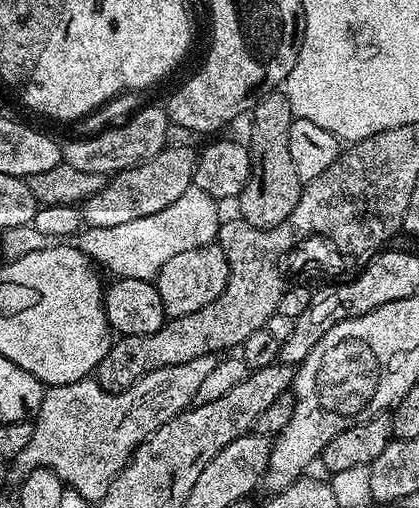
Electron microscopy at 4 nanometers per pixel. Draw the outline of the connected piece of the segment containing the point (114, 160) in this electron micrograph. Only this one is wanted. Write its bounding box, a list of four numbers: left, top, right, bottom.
[62,108,169,177]

